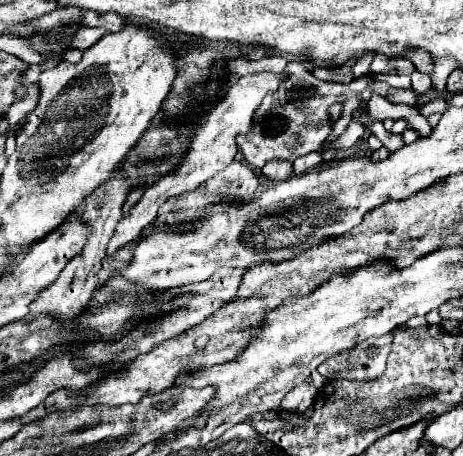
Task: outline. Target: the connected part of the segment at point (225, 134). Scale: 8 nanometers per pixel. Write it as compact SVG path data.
M263 72L259 74L242 76L239 80L228 89L226 97L210 111L206 123L198 129L198 133L194 135L188 155L184 157L184 161L174 167L172 171L168 171L166 175L162 175L160 179L156 179L142 195L142 199L130 209L130 213L118 223L110 243L108 243L108 253L114 253L116 249L132 243L138 239L138 235L142 233L144 227L148 227L154 219L158 209L174 195L186 193L186 191L194 191L202 185L202 181L210 179L214 173L226 169L238 153L238 143L236 137L242 133L250 131L250 125L254 125L252 117L254 111L258 109L258 105L262 103L263 98L269 91L274 91L279 87L282 80L286 78L284 74L275 74L272 72Z

